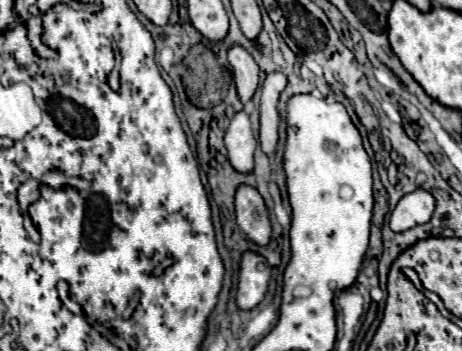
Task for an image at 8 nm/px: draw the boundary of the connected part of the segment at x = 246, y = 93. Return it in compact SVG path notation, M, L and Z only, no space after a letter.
M242 46L228 48L228 62L232 66L238 96L242 102L248 102L258 86L258 64L250 56L250 52Z

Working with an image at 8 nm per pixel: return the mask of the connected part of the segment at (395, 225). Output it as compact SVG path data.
M416 188L414 192L402 196L400 202L396 204L390 216L390 230L404 232L408 228L426 224L432 218L434 208L436 208L434 196L424 188Z

